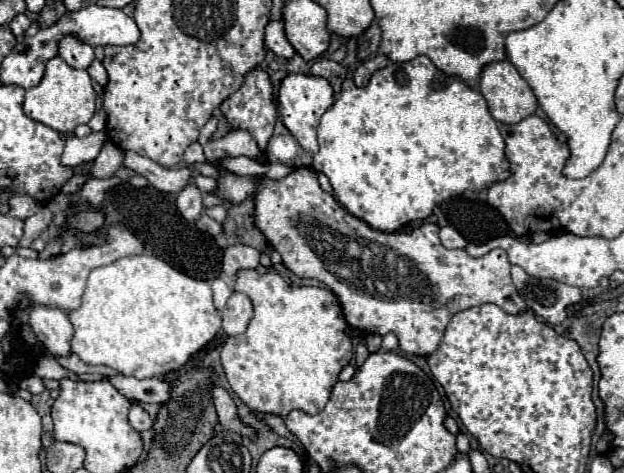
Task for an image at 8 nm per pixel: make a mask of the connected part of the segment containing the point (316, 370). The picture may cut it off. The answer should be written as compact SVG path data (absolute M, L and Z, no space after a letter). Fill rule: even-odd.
M242 270L238 272L236 292L244 292L250 296L254 304L254 318L248 324L248 330L240 336L230 336L220 354L220 362L226 374L226 380L234 394L252 410L262 414L276 414L286 418L292 410L302 410L306 414L318 414L324 410L334 384L338 382L338 374L344 366L350 364L354 356L354 346L350 336L346 334L346 320L340 310L334 294L320 286L290 286L276 272L256 272Z

